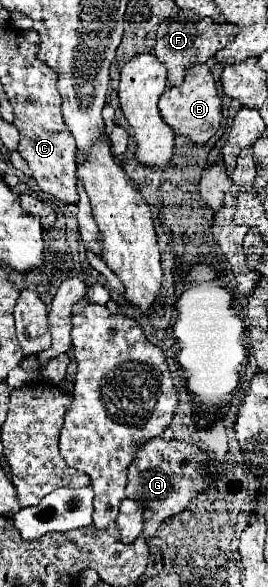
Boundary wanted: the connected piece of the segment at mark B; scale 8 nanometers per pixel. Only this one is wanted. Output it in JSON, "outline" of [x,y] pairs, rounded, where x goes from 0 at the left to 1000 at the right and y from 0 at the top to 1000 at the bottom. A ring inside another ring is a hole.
{"outline":[[[720,111],[690,124],[690,135],[668,148],[623,152],[593,169],[593,189],[616,210],[646,220],[660,230],[705,233],[728,247],[757,247],[780,240],[780,233],[802,230],[802,223],[825,213],[825,162],[802,152],[802,138],[787,131],[780,111]]]}

